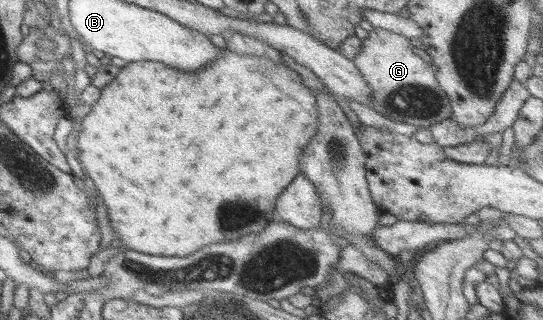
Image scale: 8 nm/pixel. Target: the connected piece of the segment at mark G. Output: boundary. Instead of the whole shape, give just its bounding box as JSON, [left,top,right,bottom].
[353,28,450,129]

